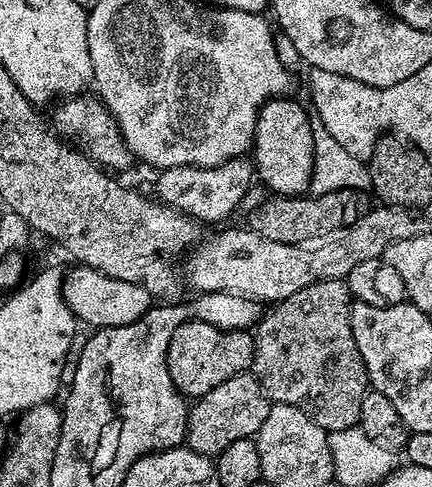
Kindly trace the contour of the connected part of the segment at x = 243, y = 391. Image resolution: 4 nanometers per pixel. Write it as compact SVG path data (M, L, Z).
M251 372L234 375L226 379L226 383L218 383L218 387L199 397L189 408L187 448L214 459L219 453L226 451L226 447L230 447L234 439L255 438L262 423L266 423L269 408L268 396Z

